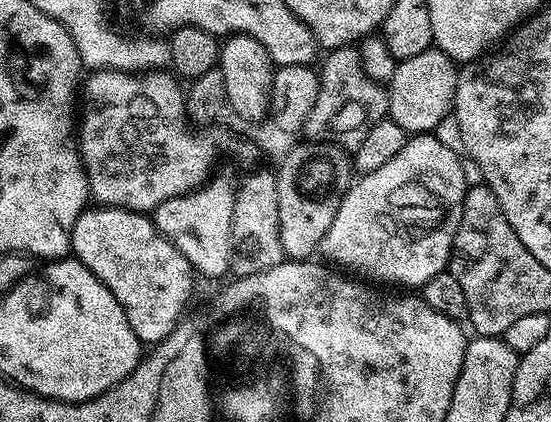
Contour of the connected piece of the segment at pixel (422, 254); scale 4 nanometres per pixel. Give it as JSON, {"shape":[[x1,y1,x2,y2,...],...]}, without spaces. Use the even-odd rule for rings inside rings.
{"shape":[[435,134,410,135,403,150,399,150,399,154,391,158,391,162,379,166,379,170,358,175,350,183,345,195,341,197,335,222,331,222,331,230,323,238,320,255,325,255,326,257,322,257,326,261,342,269,352,270,370,281,380,282,385,286,402,284,405,287,402,289,405,290,420,289,435,274,446,271,449,267,449,257,453,254,455,234,461,221,460,206,465,201,466,187,459,158,454,152,447,150,447,146,443,146,443,142,439,142]]}

